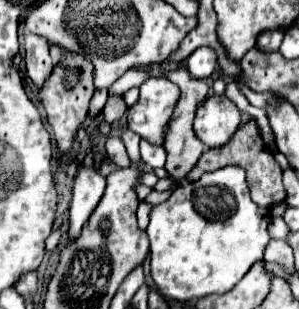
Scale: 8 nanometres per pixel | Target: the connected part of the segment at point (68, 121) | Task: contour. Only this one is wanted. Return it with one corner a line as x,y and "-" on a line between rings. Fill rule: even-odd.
66,52
64,58
60,60
60,64
54,68
54,74
48,78
48,82
44,84
44,88
40,90
42,96
42,104
46,110
46,118
52,126
54,132
54,140
58,144
60,152
70,152
74,142
76,142
76,130
82,126
84,118
88,116
88,104
90,98
94,94
94,82
92,82
92,64
78,54
70,54
-
66,66
78,66
78,70
82,70
82,78
78,78
78,86
72,86
70,90
66,90
66,86
62,86
62,74
66,74

